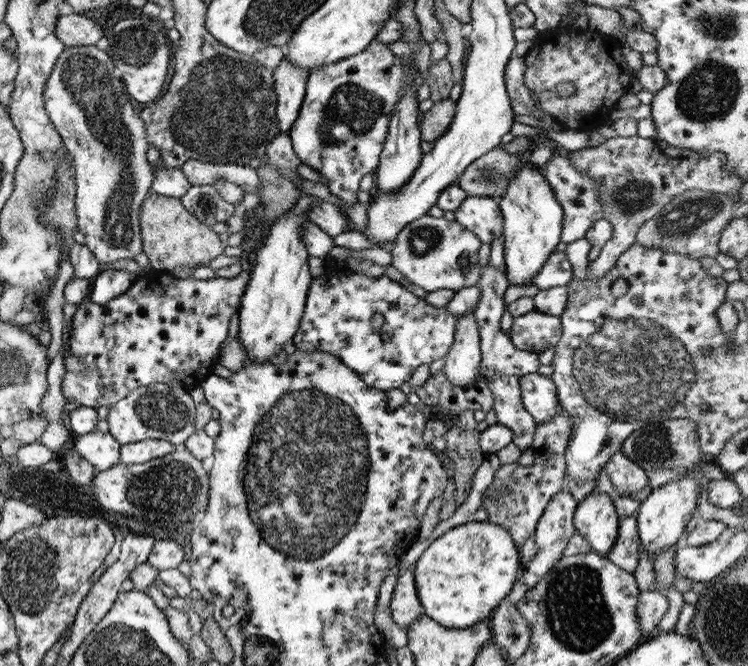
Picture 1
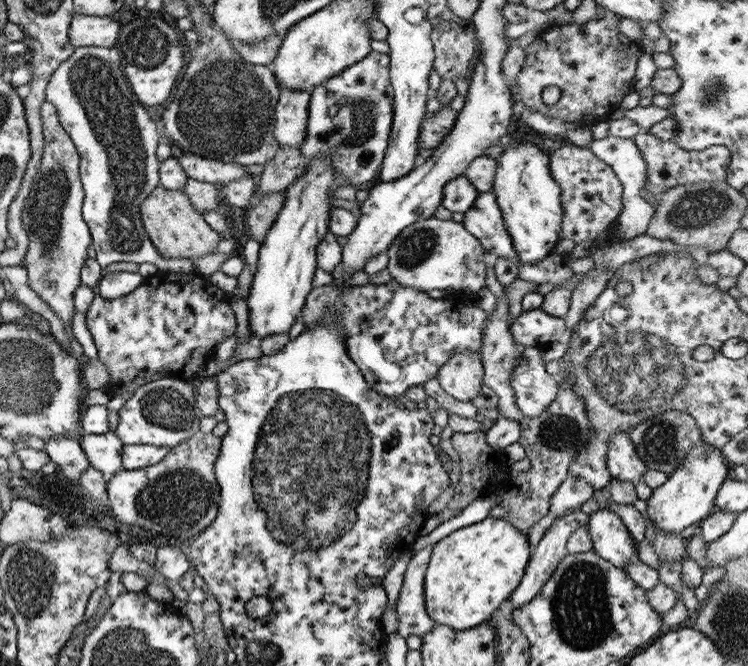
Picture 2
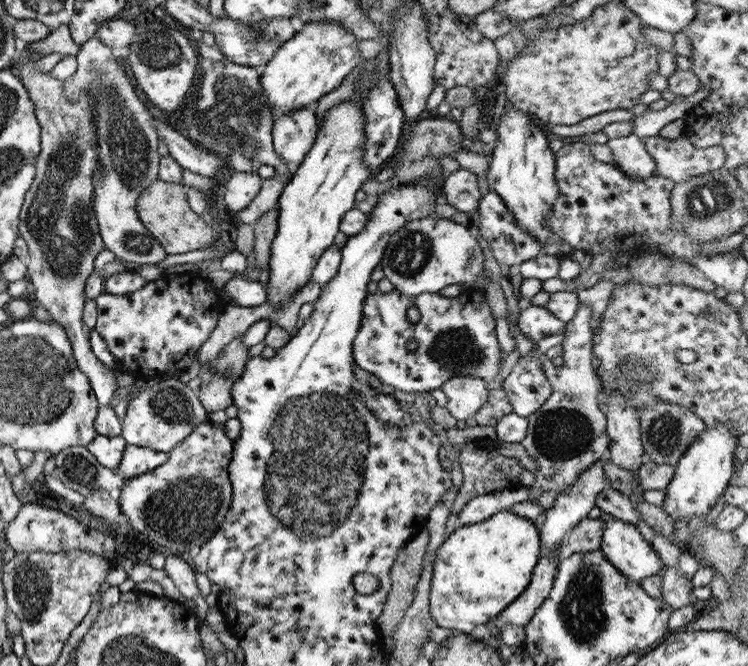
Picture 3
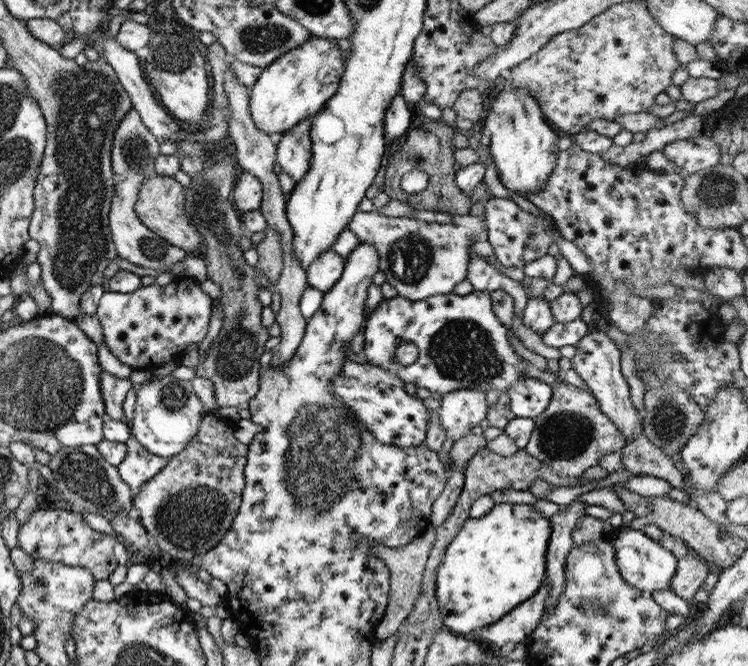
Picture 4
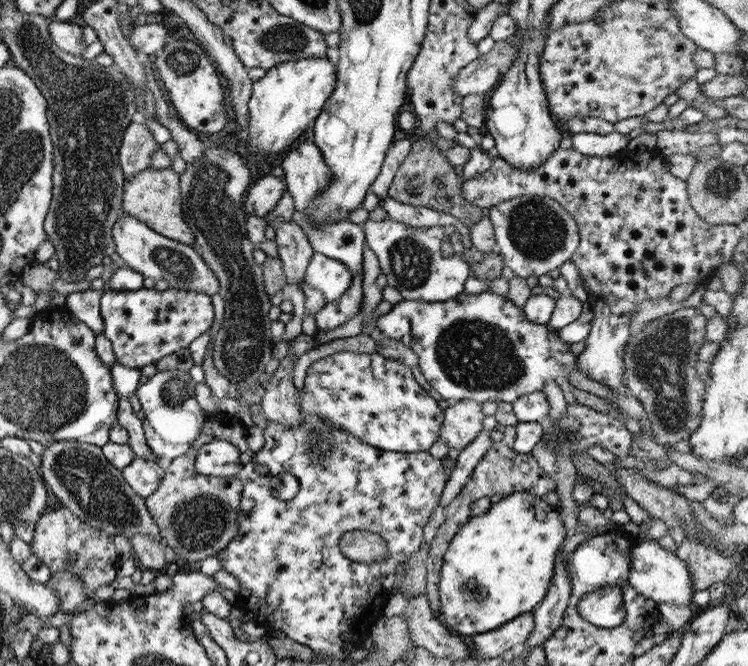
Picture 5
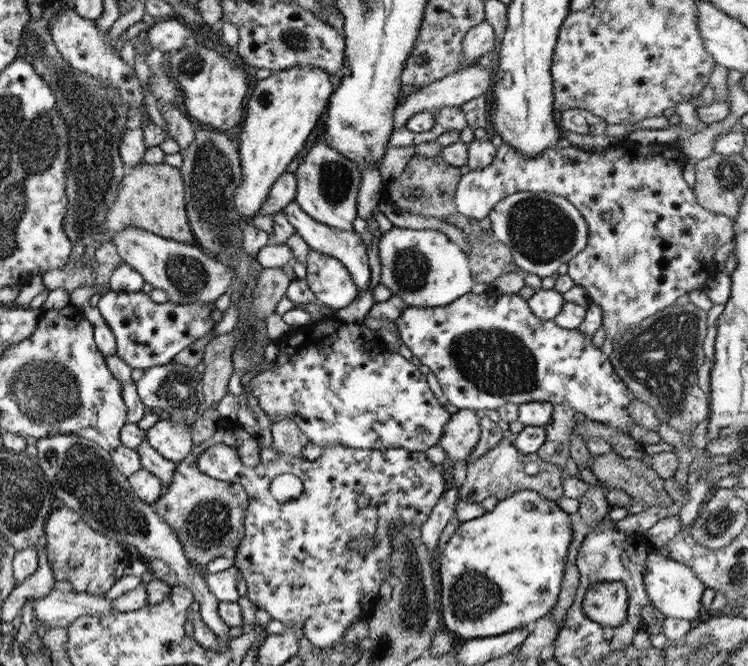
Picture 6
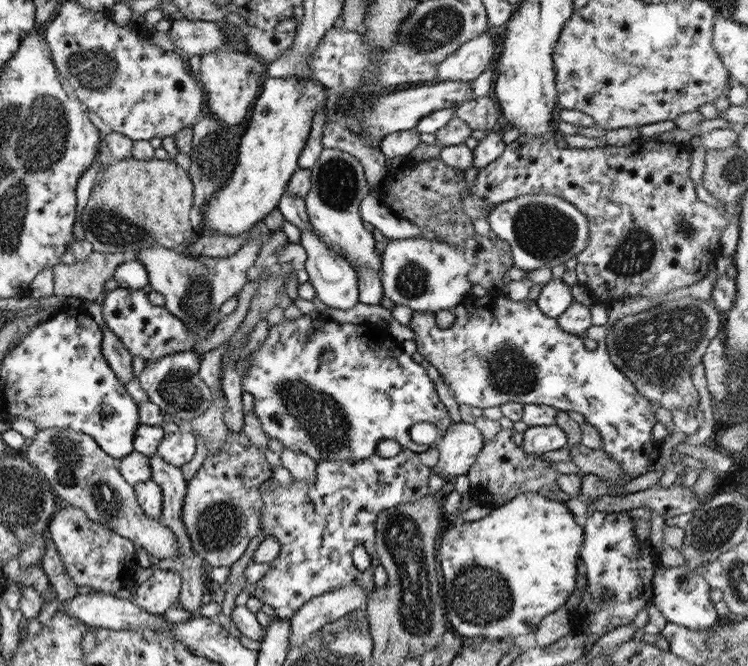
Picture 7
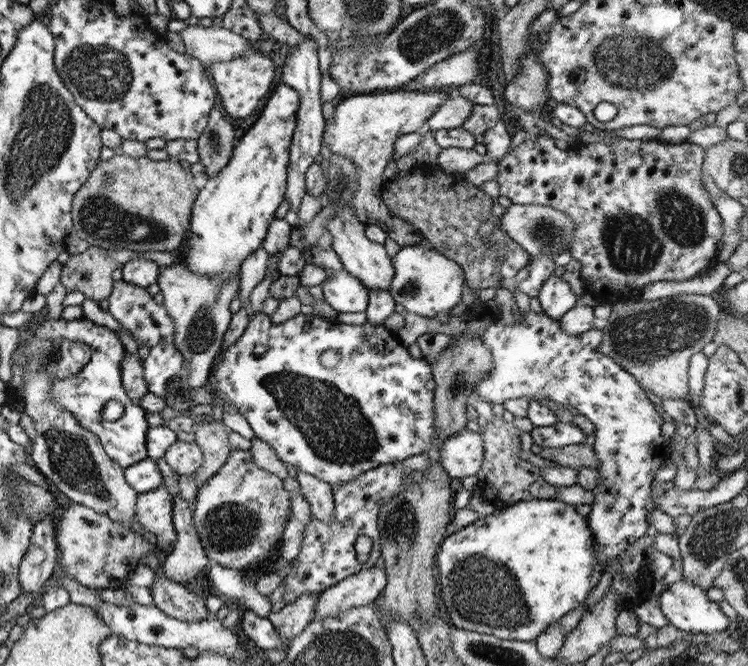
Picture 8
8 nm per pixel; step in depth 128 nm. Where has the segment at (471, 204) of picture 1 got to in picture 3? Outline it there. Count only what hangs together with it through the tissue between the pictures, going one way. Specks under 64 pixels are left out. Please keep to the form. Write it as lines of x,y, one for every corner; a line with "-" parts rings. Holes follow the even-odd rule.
489,190
483,195
478,200
476,210
479,214
479,224
477,224
479,236
487,243
489,250
491,250
491,256
500,266
516,268
521,262
543,253
541,245
531,237
531,234
527,234
514,223
512,214
495,192

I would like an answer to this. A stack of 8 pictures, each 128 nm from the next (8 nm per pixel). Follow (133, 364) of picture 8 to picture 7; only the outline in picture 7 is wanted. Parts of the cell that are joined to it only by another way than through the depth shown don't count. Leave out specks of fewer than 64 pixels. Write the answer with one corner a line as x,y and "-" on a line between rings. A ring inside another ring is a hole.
99,326
102,334
102,355
115,376
122,382
127,382
133,376
131,370
132,356
124,349
120,339
105,326

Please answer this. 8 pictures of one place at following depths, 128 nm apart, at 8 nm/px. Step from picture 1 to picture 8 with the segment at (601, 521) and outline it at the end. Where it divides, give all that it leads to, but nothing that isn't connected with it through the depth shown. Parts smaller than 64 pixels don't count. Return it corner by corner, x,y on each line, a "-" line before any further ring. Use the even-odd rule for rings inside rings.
675,580
673,584
666,585
658,596
658,605
661,614
669,621
669,625
685,632
716,634
724,630
730,620
719,610
718,604
709,601
705,596
705,590
699,590
699,586
683,580

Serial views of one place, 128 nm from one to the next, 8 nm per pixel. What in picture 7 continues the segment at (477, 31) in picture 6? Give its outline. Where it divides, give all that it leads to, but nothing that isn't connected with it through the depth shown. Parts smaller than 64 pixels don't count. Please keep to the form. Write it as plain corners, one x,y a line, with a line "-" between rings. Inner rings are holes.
485,32
465,41
437,65
435,80
472,81
489,65
493,46

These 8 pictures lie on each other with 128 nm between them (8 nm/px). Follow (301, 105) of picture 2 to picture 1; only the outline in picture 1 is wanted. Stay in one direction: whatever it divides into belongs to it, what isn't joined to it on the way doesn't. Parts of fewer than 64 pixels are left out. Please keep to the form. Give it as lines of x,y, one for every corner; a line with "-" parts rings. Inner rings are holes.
283,57
274,69
272,78
276,95
276,117
281,133
288,134
298,110
305,98
307,78
303,67
294,67
291,61

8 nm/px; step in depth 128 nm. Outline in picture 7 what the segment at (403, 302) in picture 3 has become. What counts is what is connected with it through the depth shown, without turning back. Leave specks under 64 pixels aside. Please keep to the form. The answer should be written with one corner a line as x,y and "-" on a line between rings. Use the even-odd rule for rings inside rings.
488,292
481,297
468,295
462,302
456,304
449,310
451,314
453,314
454,320
451,326
447,328
440,328
437,326
434,313
415,311
412,311
411,313
408,328
413,331
417,354
421,354
433,368
436,368
437,372
440,374
440,381
442,381
443,384
446,384
449,394
458,404
465,404
465,406
473,406
473,408
480,408
482,410
483,408
491,408
491,406
499,406
505,402
518,402
523,405
545,405
551,406
551,408
557,410
574,410
575,412
579,412
579,414
583,416
584,422
591,424
591,426
597,430
597,434
599,434
599,438
601,438
600,449
607,454
611,460
617,462
617,464
623,468
623,473
621,473
619,479
608,482
609,489
607,490
607,494
609,494
609,496
625,496
625,494
619,491
619,486
623,486
632,479
644,474
647,465
648,468
651,468
649,464
658,456
660,446
659,444
654,443
650,436
651,430
656,422
653,412
651,411
650,401
643,398
643,395
635,390
633,383
628,378
625,378
625,376
611,364
608,352
604,346
604,326
591,325
587,330
584,330
579,334
569,334
567,331
559,328
555,318
549,318
547,315
541,314
535,301
532,301
529,298
515,302
507,296
505,298
503,298
503,296
497,296
497,298
493,298
493,313
491,313
491,294
488,294

